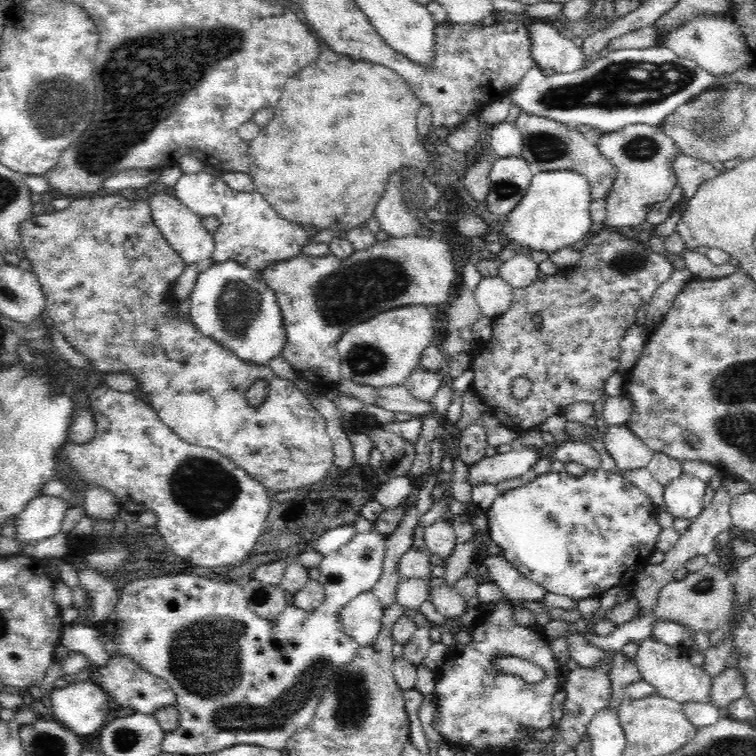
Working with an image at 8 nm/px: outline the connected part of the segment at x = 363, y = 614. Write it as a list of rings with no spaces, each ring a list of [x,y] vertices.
[[[371,592],[360,594],[340,610],[342,631],[361,647],[368,647],[378,636],[384,610]]]

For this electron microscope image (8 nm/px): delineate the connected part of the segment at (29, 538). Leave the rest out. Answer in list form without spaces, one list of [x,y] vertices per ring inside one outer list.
[[[40,495],[32,499],[15,518],[15,539],[20,546],[34,544],[61,531],[65,503],[58,496]]]

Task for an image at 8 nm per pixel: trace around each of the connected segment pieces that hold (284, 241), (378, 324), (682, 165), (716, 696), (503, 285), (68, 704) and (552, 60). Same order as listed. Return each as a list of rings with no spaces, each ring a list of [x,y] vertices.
[[[208,172],[182,174],[173,187],[174,196],[192,212],[201,218],[213,216],[220,221],[217,231],[213,234],[215,249],[211,256],[212,262],[236,261],[252,270],[263,271],[272,263],[285,261],[302,253],[303,246],[310,243],[311,238],[318,232],[315,226],[302,226],[282,218],[260,192],[240,192],[231,189],[222,177],[214,177]]]
[[[412,304],[388,310],[352,326],[337,343],[341,379],[374,388],[403,386],[419,366],[424,350],[434,342],[438,327],[435,313],[435,310],[428,310],[428,306]]]
[[[682,153],[674,159],[673,169],[677,176],[677,184],[682,188],[683,199],[677,204],[678,212],[681,213],[686,210],[686,202],[696,194],[698,186],[719,174],[712,163]]]
[[[728,667],[712,678],[710,702],[720,710],[725,710],[731,702],[746,696],[744,684],[746,684],[746,677],[740,673],[740,669]]]
[[[500,275],[484,277],[474,289],[474,295],[482,315],[494,319],[504,314],[513,300],[512,285],[500,278]]]
[[[80,681],[52,690],[50,712],[77,735],[98,734],[110,719],[110,696],[96,683]]]
[[[527,20],[532,41],[532,58],[542,70],[552,68],[556,73],[576,72],[586,66],[582,47],[577,47],[561,34],[556,25],[541,20]]]

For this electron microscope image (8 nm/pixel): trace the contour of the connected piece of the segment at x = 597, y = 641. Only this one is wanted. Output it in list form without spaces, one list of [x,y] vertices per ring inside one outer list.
[[[648,615],[636,620],[624,622],[616,625],[614,632],[606,636],[590,634],[590,630],[585,632],[585,637],[590,644],[604,650],[620,651],[628,642],[640,644],[644,639],[650,639],[654,632],[657,616]]]

